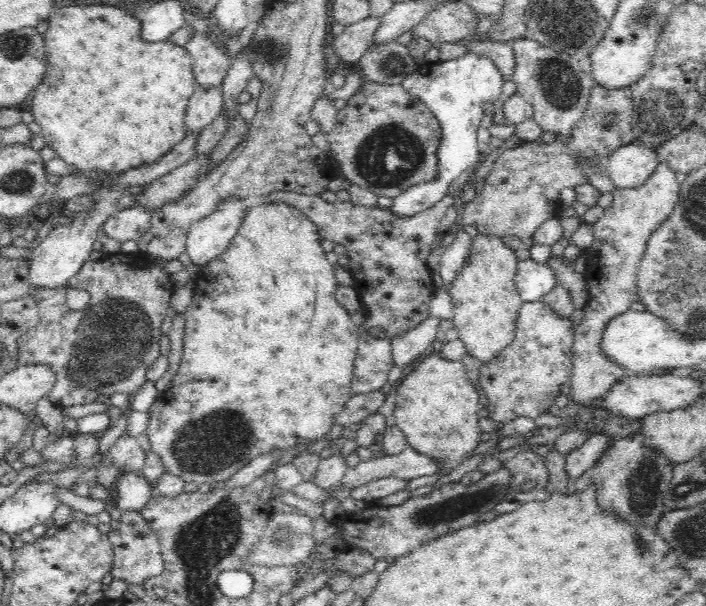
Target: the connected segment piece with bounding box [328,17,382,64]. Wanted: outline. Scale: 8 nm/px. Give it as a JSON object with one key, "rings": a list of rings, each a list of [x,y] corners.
{"rings":[[[366,18],[355,24],[344,26],[344,30],[336,36],[332,35],[329,46],[340,63],[358,63],[369,51],[370,42],[380,26],[382,18]]]}

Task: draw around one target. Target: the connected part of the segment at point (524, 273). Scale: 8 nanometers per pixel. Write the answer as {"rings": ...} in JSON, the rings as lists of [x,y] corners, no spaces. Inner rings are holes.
{"rings":[[[530,257],[517,262],[516,289],[524,303],[541,300],[555,288],[558,278],[556,268],[551,264],[541,264]]]}

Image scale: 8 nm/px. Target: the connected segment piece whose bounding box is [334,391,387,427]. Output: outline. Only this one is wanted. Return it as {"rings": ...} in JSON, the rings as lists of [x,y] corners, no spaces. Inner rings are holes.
{"rings":[[[380,391],[355,394],[336,416],[334,424],[342,424],[342,426],[348,427],[350,424],[364,422],[368,416],[379,413],[378,410],[382,408],[386,396],[386,393]]]}

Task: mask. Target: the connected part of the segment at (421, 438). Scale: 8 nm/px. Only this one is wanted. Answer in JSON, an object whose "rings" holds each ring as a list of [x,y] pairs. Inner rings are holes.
{"rings":[[[434,352],[422,357],[420,366],[400,382],[390,423],[404,433],[410,448],[437,462],[435,473],[443,477],[464,464],[480,446],[479,408],[480,396],[468,383],[464,363],[444,360]]]}

